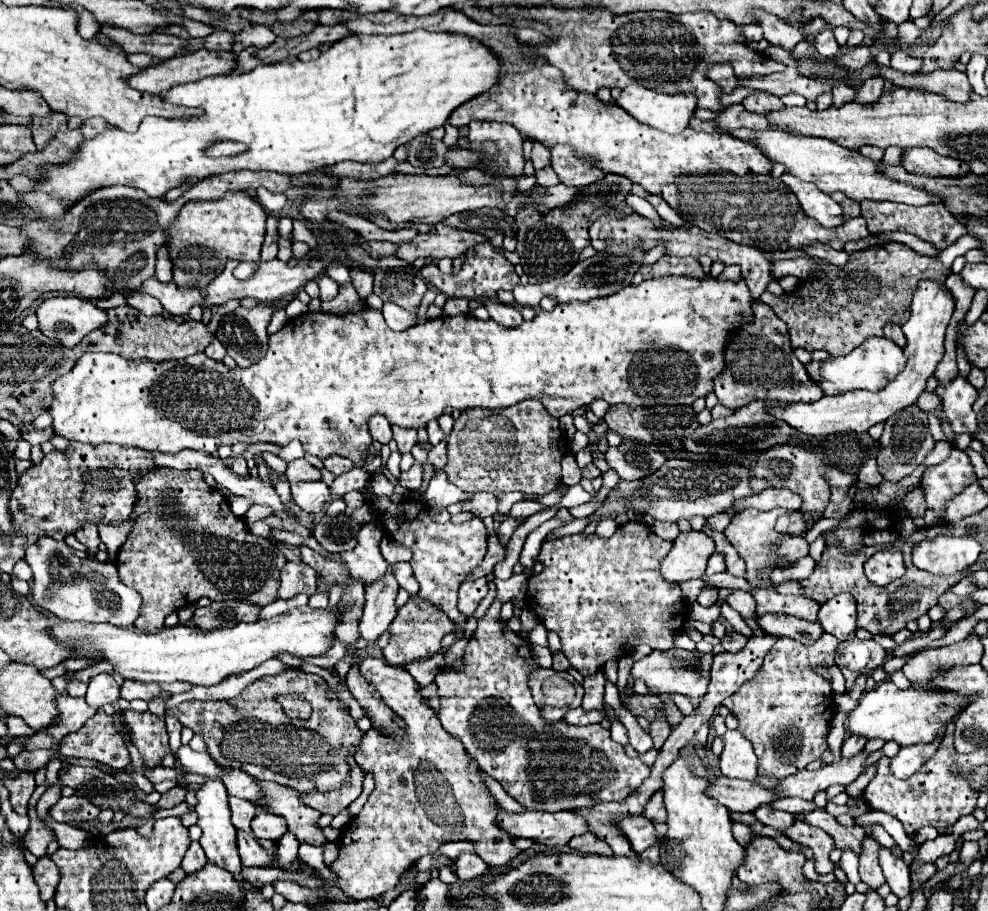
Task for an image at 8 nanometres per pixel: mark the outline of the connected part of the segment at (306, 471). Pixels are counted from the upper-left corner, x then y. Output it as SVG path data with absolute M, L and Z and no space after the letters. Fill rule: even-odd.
M294 459L294 461L290 461L284 475L286 475L286 479L290 483L298 483L298 481L318 481L320 479L320 471L316 467L312 467L306 459Z

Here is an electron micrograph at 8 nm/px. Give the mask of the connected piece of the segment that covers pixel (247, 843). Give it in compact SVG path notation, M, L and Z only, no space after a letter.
M238 829L238 851L240 851L240 859L242 865L250 865L250 867L266 867L270 863L270 855L268 851L258 843L256 837L252 837L250 833L244 833Z

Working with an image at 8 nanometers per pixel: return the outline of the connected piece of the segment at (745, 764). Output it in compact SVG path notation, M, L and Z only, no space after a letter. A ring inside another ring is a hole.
M726 731L722 735L724 751L720 755L720 771L724 777L748 779L758 777L758 757L752 743L738 731Z

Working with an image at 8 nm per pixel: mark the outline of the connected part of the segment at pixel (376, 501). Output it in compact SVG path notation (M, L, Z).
M372 495L370 505L376 507L374 511L378 513L378 521L382 523L386 535L412 551L410 565L416 581L420 583L418 595L424 601L440 607L440 611L444 611L454 621L456 629L464 629L466 615L458 611L456 599L460 583L480 565L486 555L486 527L482 519L472 519L462 525L438 525L432 521L432 517L428 517L424 503L394 503L390 497Z

